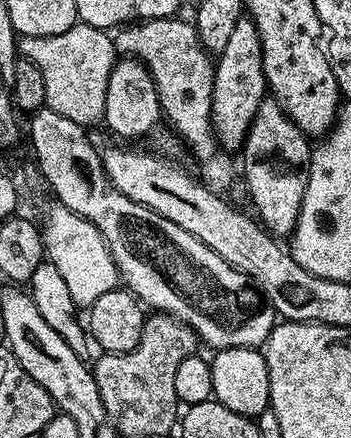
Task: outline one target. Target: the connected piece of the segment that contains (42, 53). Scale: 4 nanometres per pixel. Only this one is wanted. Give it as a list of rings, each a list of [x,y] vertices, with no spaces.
[[[78,21],[76,26],[67,28],[67,32],[59,32],[59,36],[21,38],[19,54],[30,58],[39,72],[43,72],[45,106],[48,109],[86,128],[92,127],[92,122],[100,123],[104,119],[107,80],[119,58],[114,39],[106,31]]]

